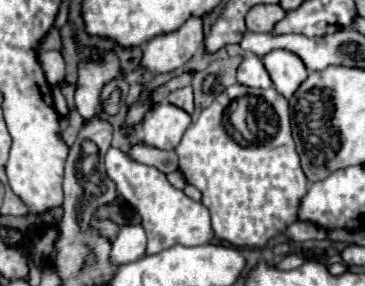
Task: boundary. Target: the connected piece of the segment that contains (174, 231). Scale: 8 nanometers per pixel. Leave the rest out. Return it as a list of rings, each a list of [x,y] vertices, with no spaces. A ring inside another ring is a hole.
[[[112,146],[104,156],[104,164],[106,164],[108,178],[116,184],[118,196],[130,202],[142,218],[142,226],[148,236],[148,246],[146,246],[144,256],[158,254],[176,244],[200,246],[200,244],[208,244],[214,240],[214,230],[210,224],[208,208],[202,202],[190,200],[182,190],[176,190],[166,180],[166,174],[158,172],[158,168],[138,164],[130,160],[122,150],[112,148]]]

